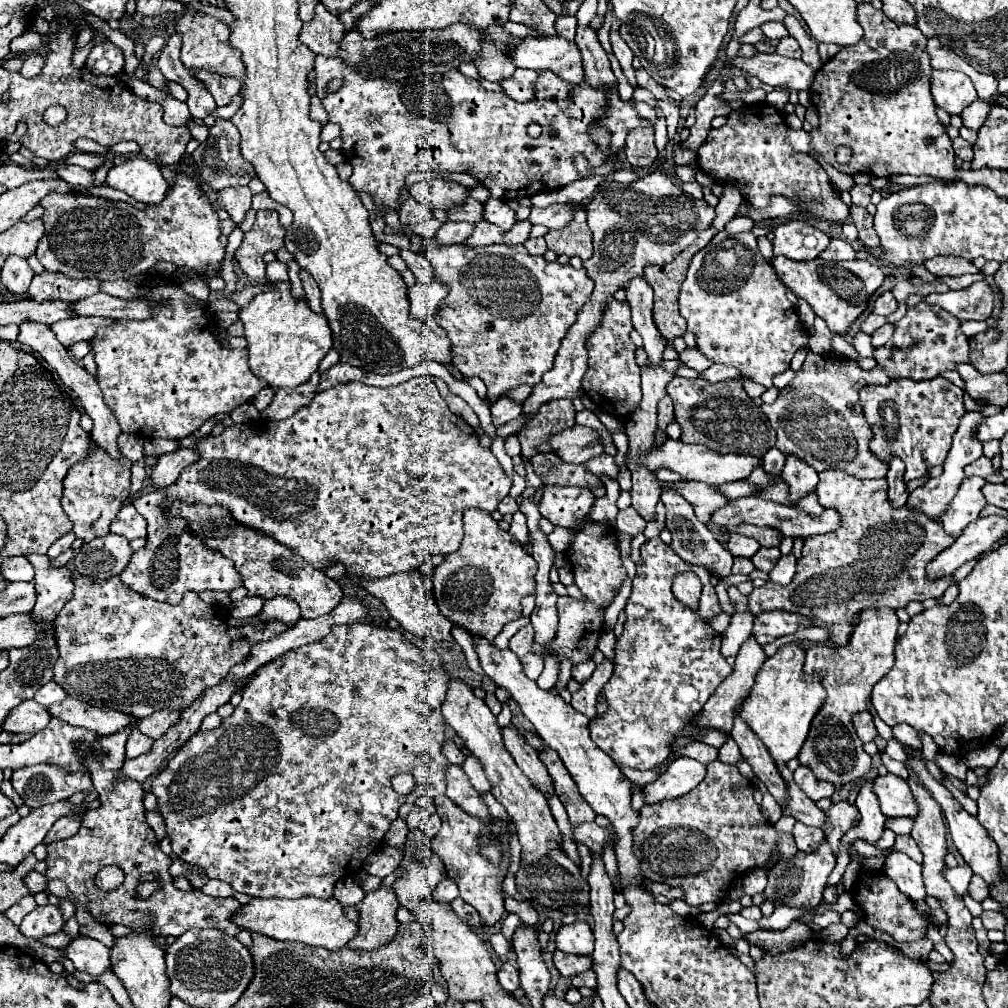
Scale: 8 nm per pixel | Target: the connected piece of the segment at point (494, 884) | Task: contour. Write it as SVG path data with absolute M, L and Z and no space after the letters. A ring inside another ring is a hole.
M446 795L436 797L436 811L442 817L442 827L438 835L432 839L432 849L442 857L446 865L446 875L458 885L460 897L470 903L476 911L480 911L482 921L486 925L494 925L502 919L504 915L504 889L502 883L506 879L508 867L510 867L510 823L504 819L494 819L490 817L488 821L468 815L464 809L460 809L452 799L446 799ZM480 837L488 837L496 841L502 849L502 859L498 865L494 865L490 859L486 859L480 849Z

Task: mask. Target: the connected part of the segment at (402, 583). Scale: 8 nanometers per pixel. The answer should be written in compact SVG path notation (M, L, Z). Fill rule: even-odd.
M418 571L396 573L396 575L390 575L390 577L384 577L384 579L376 579L376 581L364 581L362 587L370 595L382 599L382 603L386 605L390 615L402 625L404 631L414 633L418 637L426 637L428 641L438 641L438 643L444 643L444 641L452 639L452 635L450 635L452 623L440 613L440 609L436 607L436 603L428 595L428 587L422 581Z

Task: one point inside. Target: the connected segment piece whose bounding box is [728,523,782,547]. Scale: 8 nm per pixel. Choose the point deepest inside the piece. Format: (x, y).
(770, 537)

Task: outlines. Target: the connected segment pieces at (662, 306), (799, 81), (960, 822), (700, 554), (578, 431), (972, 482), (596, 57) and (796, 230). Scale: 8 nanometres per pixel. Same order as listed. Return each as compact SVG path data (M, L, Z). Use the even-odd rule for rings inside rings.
M710 227L710 229L706 229L706 231L702 231L700 235L698 235L698 239L696 239L696 243L692 243L690 247L686 247L680 255L676 255L674 257L674 261L670 261L670 263L664 263L664 265L646 265L644 267L644 277L646 277L646 281L652 285L652 289L654 289L654 321L656 321L656 327L658 327L658 331L660 331L660 335L666 339L666 341L672 341L674 337L682 337L682 333L686 331L686 323L684 323L684 319L682 319L682 315L678 313L678 303L676 303L676 299L678 299L678 289L680 289L680 283L684 281L684 271L688 269L688 261L692 259L692 255L696 253L696 251L700 251L702 247L706 247L706 243L716 235L718 231L714 229L714 227Z
M756 53L750 59L736 57L736 67L754 75L754 77L758 77L766 85L786 87L788 93L792 89L808 91L812 81L814 81L814 73L816 73L804 61L790 59L790 57L780 57L776 53L772 53L772 55Z
M908 757L908 763L910 763L912 769L918 773L920 783L922 783L924 787L928 787L928 791L932 793L932 797L940 803L940 807L942 807L942 811L944 811L944 817L946 817L946 823L948 823L948 833L950 833L950 837L952 837L956 849L958 849L960 855L964 857L966 865L970 865L970 869L974 871L974 875L980 875L988 885L1000 883L1000 879L1002 879L1002 877L1000 877L1000 859L998 859L998 847L996 847L994 839L990 839L990 835L984 831L984 827L978 823L978 819L972 817L972 815L968 815L968 813L962 809L962 805L952 797L952 793L950 793L944 785L940 785L940 783L928 773L928 769L926 769L924 763L920 763L920 761L914 759L914 757Z
M662 491L662 503L666 505L668 513L666 513L666 529L670 529L672 533L672 549L686 561L692 565L700 565L704 569L708 569L712 575L716 577L726 577L730 575L730 567L732 567L732 555L726 551L726 547L714 537L714 533L698 521L698 517L694 515L692 505L678 493L674 491Z
M574 425L566 431L560 431L548 439L552 451L566 463L584 463L592 455L602 453L602 439L596 431Z
M964 477L962 479L956 497L952 499L942 519L944 531L948 531L948 535L958 537L966 525L978 519L980 511L986 507L986 499L982 495L984 485L986 485L984 477Z
M578 27L576 29L576 39L574 43L578 45L580 53L582 53L582 61L584 61L584 79L592 89L608 89L608 93L612 93L618 85L612 69L610 69L610 61L606 51L602 49L602 45L598 43L596 31L592 27Z
M800 219L780 223L774 235L774 255L784 255L796 261L808 261L818 257L832 241L830 235Z

